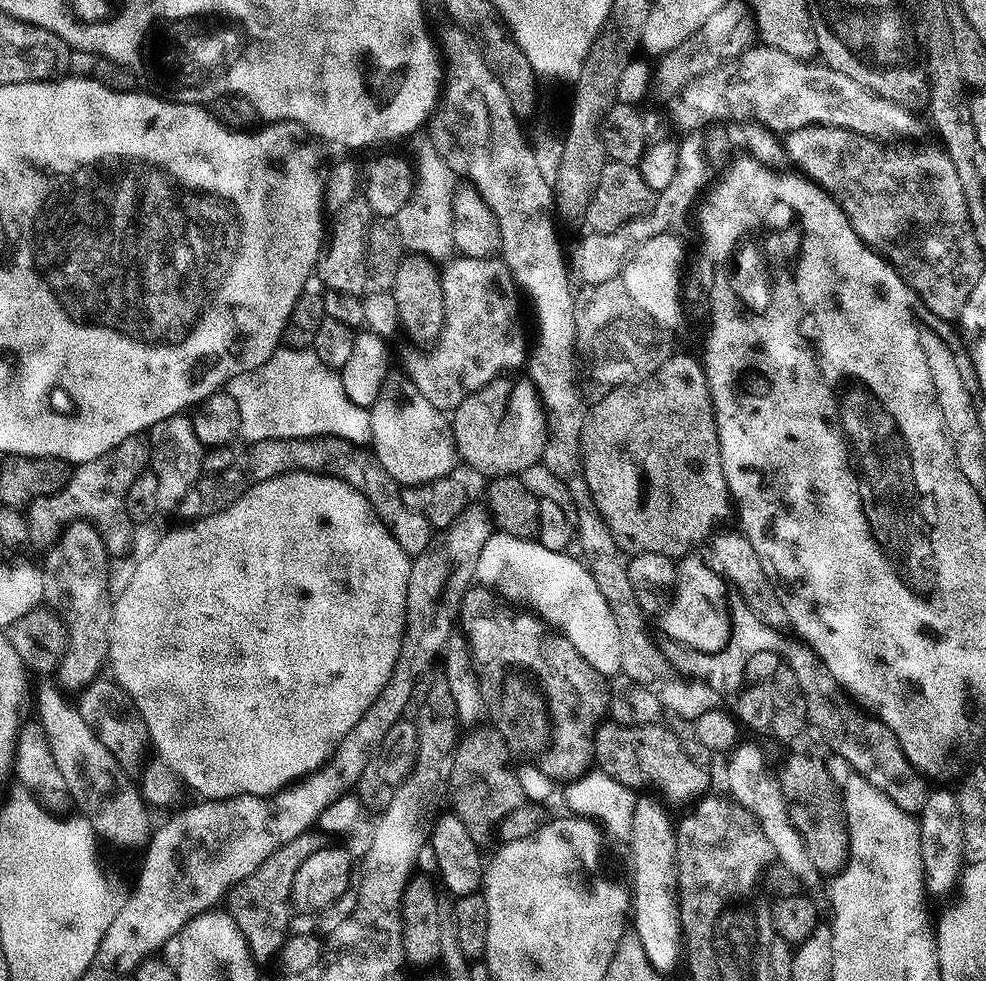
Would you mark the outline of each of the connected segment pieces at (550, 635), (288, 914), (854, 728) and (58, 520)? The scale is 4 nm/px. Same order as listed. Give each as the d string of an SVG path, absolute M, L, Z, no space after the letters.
M472 586L464 593L458 628L472 653L472 669L476 671L483 711L492 719L491 727L499 732L509 753L517 752L521 761L533 764L554 782L569 782L586 772L594 760L594 729L601 719L599 716L604 716L609 707L605 677L596 673L594 666L570 646L566 637L550 630L535 615L502 602L491 588Z
M310 830L304 832L298 838L294 838L294 842L286 842L286 846L274 850L274 854L270 854L270 858L266 858L266 862L262 862L262 866L258 866L258 870L250 874L250 878L237 884L230 893L230 901L232 900L230 915L236 921L237 928L243 934L246 946L249 947L249 954L256 962L276 960L288 940L290 935L288 923L291 922L292 916L294 917L291 901L294 874L298 874L298 866L302 866L302 862L306 862L310 854L314 854L326 844L323 835L313 834L315 833Z
M774 628L760 630L760 650L774 650L780 653L781 657L786 661L786 666L790 670L794 670L795 676L798 678L798 686L802 686L802 694L806 694L806 706L808 707L808 722L818 735L824 739L824 744L837 756L840 760L845 760L851 771L856 772L862 778L866 778L866 782L870 782L870 786L874 786L879 792L884 794L886 798L898 806L898 810L909 814L918 814L926 806L926 798L930 791L930 784L925 777L913 768L912 763L906 758L896 735L887 728L875 716L861 710L837 684L834 674L830 674L830 670L826 670L826 666L822 662L822 658L818 658L816 651L803 642L795 642L790 645L780 638L781 633Z
M131 436L114 450L71 469L68 483L62 490L38 498L29 504L26 515L30 522L30 545L47 549L60 536L65 524L86 520L96 525L104 545L113 557L120 556L132 544L132 519L126 514L126 494L134 486L134 478L150 464L150 449L140 436Z

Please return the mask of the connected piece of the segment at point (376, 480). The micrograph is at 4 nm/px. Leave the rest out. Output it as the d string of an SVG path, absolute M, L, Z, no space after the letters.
M319 436L310 440L263 440L251 445L245 456L237 455L234 467L226 469L217 476L204 476L196 481L190 490L186 490L182 502L174 510L175 515L181 516L181 521L205 520L216 512L221 512L226 506L236 501L238 487L236 488L236 472L245 476L248 482L257 480L269 480L275 476L281 476L293 470L302 472L317 472L326 476L335 476L342 482L346 482L358 490L370 502L374 514L386 526L388 533L402 546L402 550L409 558L422 554L432 541L434 530L422 514L414 514L406 502L402 502L402 488L397 484L386 470L367 451L348 440L339 440L332 436Z

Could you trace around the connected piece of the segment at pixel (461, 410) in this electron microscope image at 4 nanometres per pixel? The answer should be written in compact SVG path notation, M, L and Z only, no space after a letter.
M497 378L491 380L484 388L469 392L468 396L457 408L450 412L450 431L452 443L456 447L457 457L465 460L476 472L481 472L484 478L498 476L515 476L526 470L526 466L541 463L544 454L544 407L540 405L540 396L536 387L527 378Z

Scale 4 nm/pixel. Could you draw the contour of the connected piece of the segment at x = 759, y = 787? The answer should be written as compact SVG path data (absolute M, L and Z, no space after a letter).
M741 742L732 749L727 757L728 769L724 776L728 779L727 795L745 807L761 824L762 833L773 847L775 859L786 866L786 870L794 870L802 878L817 875L814 862L810 862L810 854L806 854L806 842L802 842L800 832L794 830L788 814L788 804L780 789L779 779L768 769L768 760L764 752L756 744Z

